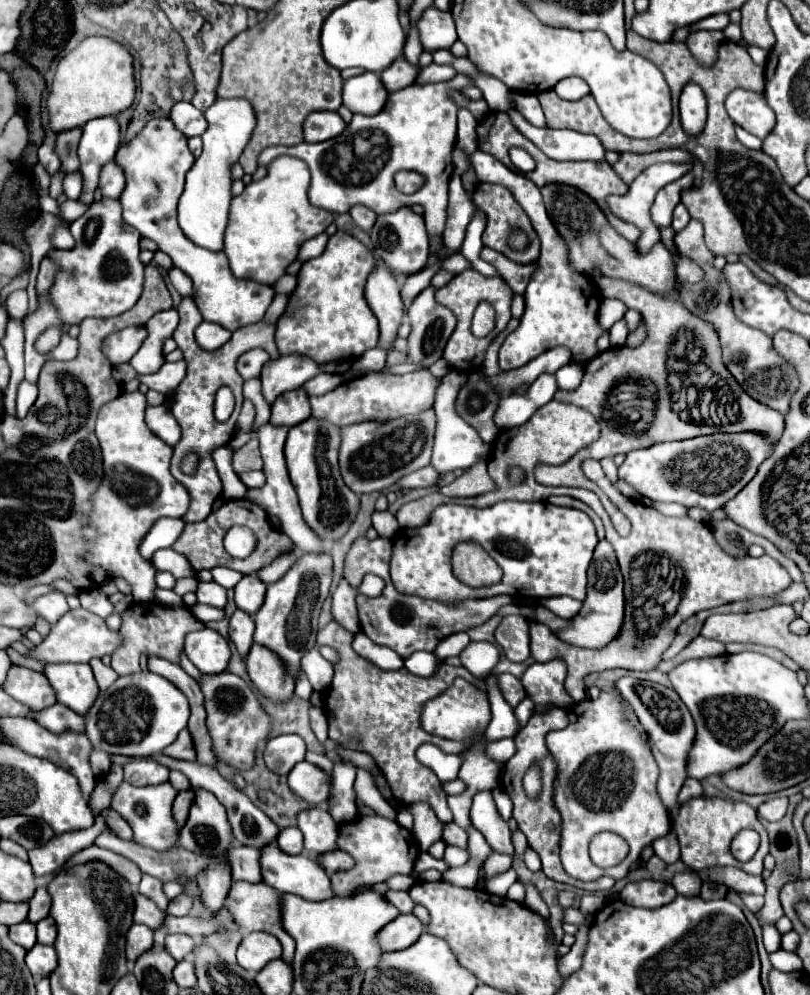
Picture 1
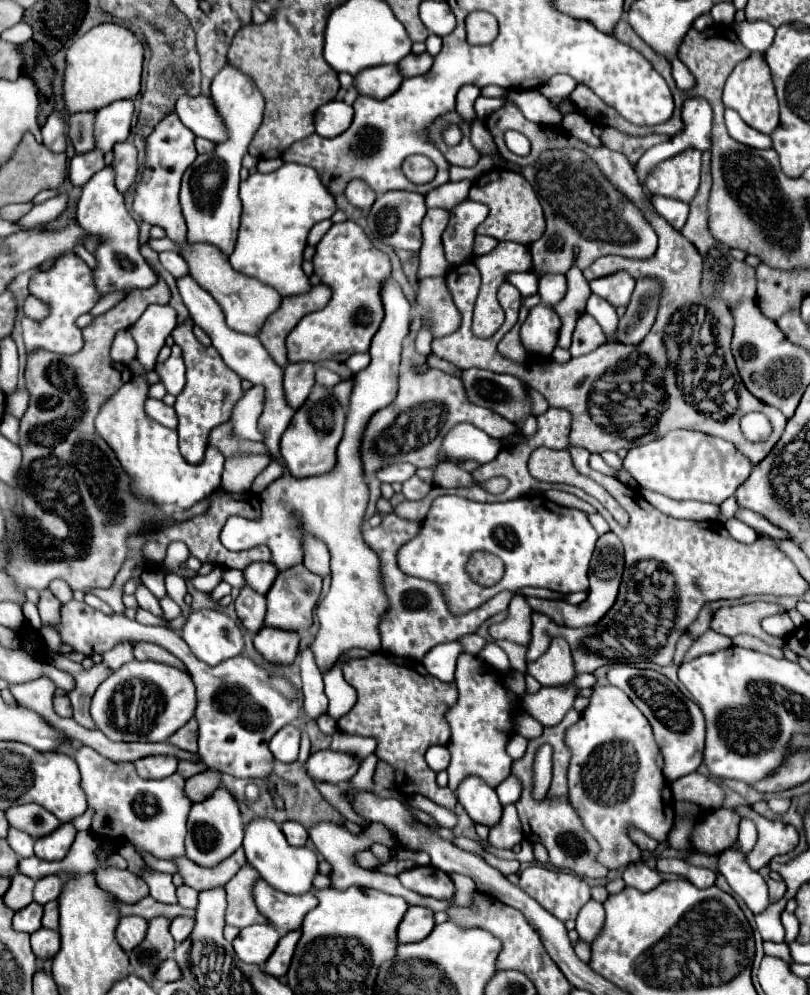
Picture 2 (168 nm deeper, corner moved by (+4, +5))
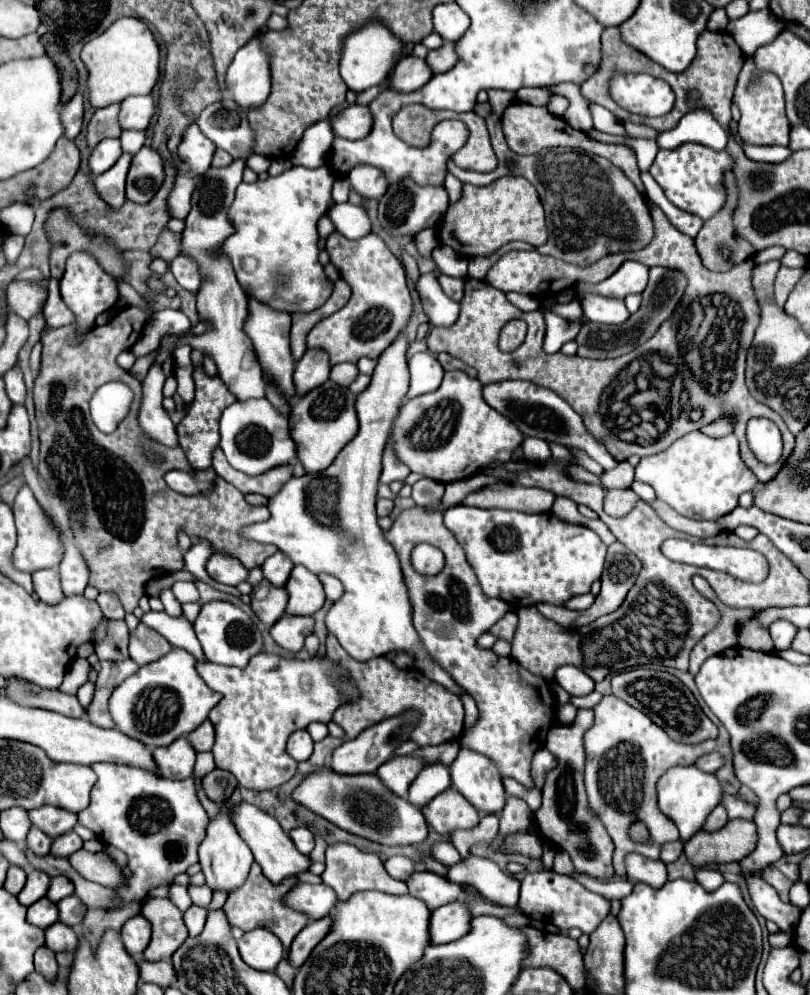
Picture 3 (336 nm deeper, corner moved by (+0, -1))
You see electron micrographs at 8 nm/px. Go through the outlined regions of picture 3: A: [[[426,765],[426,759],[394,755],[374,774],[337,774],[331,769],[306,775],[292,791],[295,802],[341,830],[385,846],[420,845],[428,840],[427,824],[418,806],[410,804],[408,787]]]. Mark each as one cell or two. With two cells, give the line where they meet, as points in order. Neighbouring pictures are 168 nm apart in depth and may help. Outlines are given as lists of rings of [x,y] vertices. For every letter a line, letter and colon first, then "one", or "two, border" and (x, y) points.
A: two, border (374, 772), (391, 792), (398, 796), (406, 797)

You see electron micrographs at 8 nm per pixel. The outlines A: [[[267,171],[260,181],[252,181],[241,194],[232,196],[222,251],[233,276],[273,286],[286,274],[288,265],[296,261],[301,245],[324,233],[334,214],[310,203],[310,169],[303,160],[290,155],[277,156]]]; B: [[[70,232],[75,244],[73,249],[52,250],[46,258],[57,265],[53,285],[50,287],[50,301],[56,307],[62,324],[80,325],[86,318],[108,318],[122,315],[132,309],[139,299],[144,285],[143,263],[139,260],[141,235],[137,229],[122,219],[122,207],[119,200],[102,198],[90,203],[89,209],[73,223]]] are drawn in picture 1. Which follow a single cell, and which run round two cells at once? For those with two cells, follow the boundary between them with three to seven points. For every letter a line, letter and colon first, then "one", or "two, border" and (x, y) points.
A: one
B: one

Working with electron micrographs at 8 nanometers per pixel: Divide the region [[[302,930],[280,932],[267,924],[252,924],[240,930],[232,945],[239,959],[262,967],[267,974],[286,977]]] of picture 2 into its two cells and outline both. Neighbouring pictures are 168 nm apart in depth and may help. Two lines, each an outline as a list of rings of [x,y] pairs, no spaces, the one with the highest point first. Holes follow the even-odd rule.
[[[271,923],[252,924],[240,930],[232,945],[243,962],[263,968],[282,935]]]
[[[301,929],[283,932],[277,947],[273,951],[273,954],[269,956],[267,963],[263,967],[267,974],[275,976],[277,979],[286,977],[286,972],[289,971],[294,951],[297,947],[298,940],[301,939],[301,935]]]

